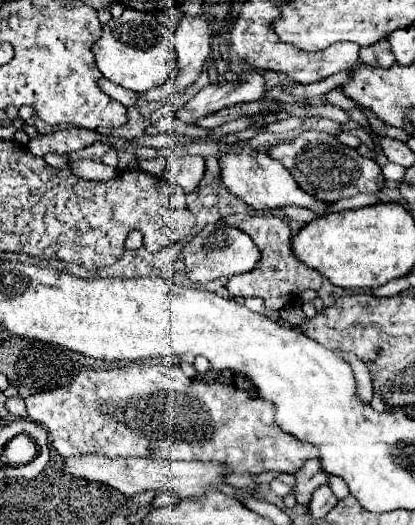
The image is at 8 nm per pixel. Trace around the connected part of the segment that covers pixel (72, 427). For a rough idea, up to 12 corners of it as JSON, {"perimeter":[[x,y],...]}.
{"perimeter":[[178,365],[88,369],[24,397],[60,455],[318,457],[274,405]]}

